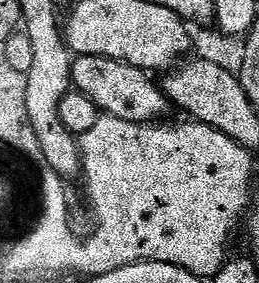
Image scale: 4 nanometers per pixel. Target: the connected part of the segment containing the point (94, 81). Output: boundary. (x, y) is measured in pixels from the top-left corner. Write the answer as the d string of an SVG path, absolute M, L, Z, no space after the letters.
M79 56L72 64L72 85L81 90L107 117L126 120L127 122L155 123L170 110L170 103L163 89L151 73L139 70L118 60L106 56Z

